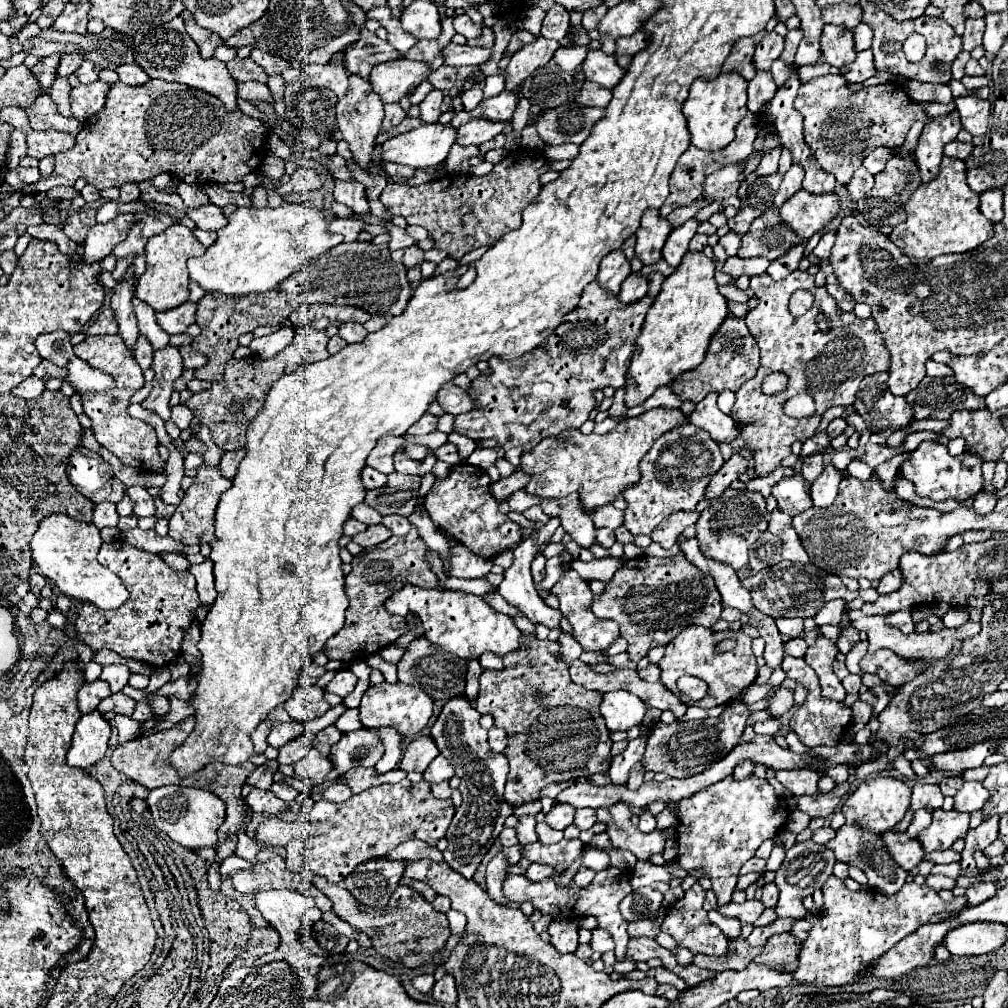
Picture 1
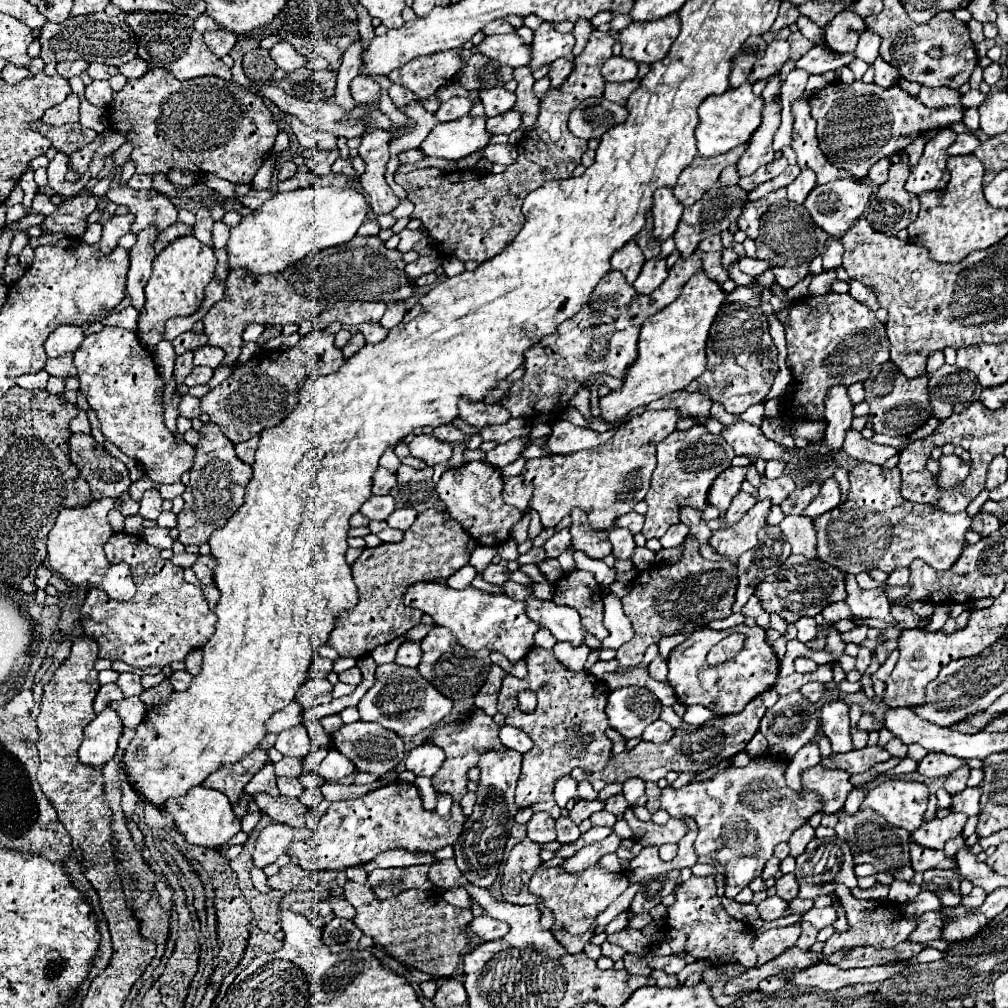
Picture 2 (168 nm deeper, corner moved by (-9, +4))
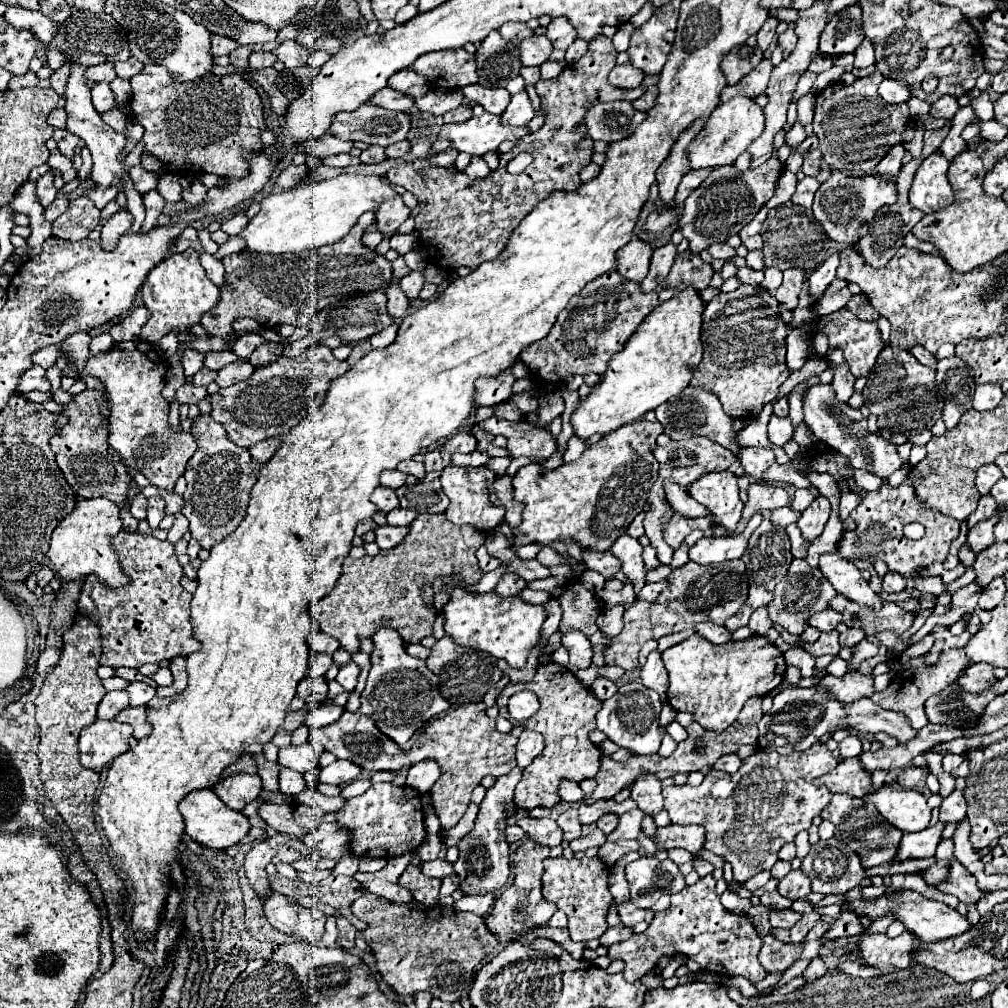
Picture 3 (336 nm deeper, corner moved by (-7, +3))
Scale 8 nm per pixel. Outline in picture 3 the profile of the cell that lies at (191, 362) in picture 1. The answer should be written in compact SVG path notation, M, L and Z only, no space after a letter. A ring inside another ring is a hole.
M212 351L204 355L204 367L212 369L212 371L220 371L224 365L240 361L232 351Z

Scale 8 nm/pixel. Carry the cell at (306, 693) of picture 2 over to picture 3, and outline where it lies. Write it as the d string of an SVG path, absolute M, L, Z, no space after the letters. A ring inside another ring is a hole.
M304 677L296 693L304 703L322 703L328 697L328 681L324 677Z

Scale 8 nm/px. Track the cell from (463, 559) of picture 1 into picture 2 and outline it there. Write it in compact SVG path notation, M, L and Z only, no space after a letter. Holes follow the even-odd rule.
M504 562L500 564L490 564L484 572L484 580L490 582L490 584L496 584L496 586L504 586L504 582L510 580L510 570Z

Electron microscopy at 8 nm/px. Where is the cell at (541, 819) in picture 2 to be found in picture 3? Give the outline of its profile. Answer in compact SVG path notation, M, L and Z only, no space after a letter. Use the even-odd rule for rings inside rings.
M526 817L518 821L518 825L526 831L528 839L546 845L546 847L556 847L562 843L562 829L554 819L532 819Z

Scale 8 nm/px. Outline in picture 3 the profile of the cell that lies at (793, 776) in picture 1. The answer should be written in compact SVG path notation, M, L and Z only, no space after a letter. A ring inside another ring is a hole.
M842 759L830 773L816 777L814 785L826 785L830 793L850 793L864 797L870 793L870 773L862 769L858 759Z

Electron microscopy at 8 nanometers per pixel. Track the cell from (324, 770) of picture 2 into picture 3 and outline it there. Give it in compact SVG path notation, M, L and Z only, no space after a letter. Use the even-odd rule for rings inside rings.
M338 759L332 765L320 769L320 781L322 783L330 783L330 785L344 785L344 783L354 781L360 775L360 771L362 769L358 765Z

